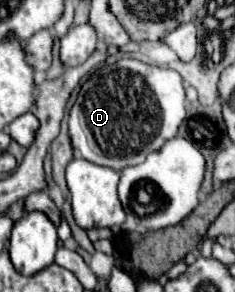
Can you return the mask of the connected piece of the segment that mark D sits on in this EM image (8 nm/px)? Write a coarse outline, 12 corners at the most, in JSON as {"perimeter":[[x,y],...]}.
{"perimeter":[[98,68],[70,108],[72,148],[124,170],[178,134],[178,72]]}

